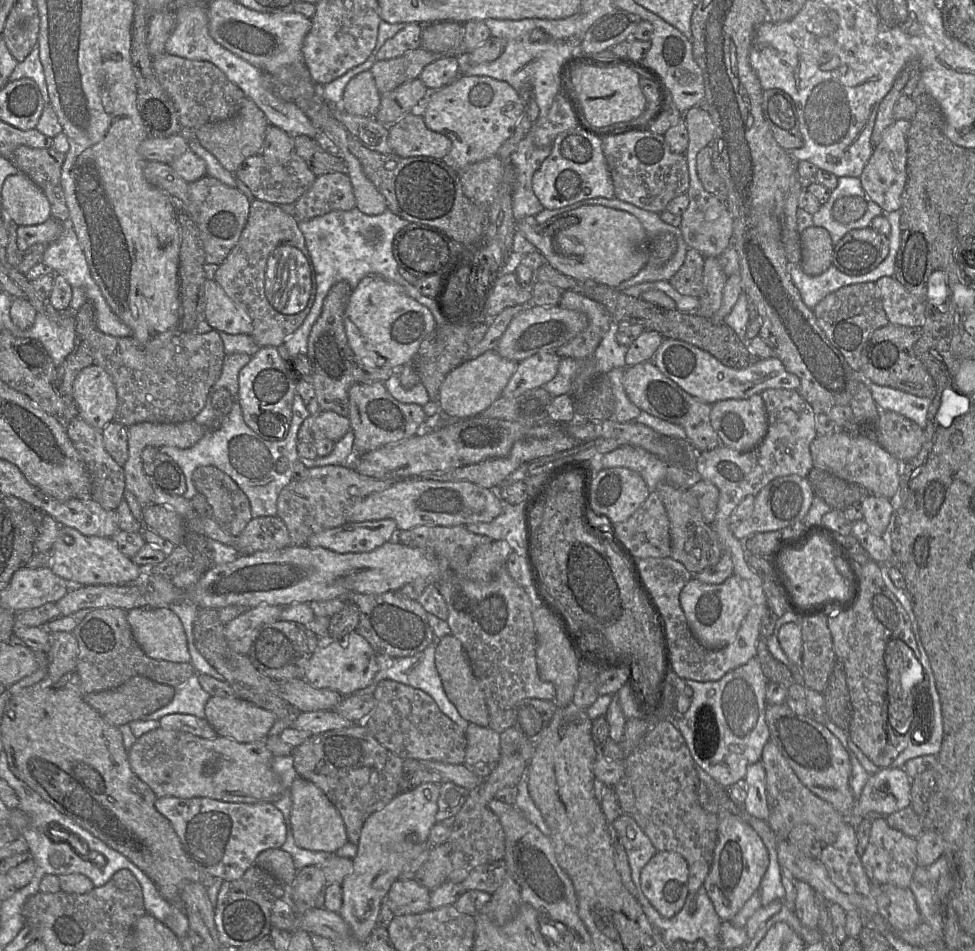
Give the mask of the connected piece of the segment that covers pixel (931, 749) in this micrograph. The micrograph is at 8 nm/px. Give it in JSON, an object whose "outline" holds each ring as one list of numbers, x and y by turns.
{"outline":[[921,637,915,638,918,646,918,658,923,666,925,673,924,686,928,688,927,698,931,704,932,698,932,719,929,726,924,733,918,736,919,732,913,735,913,742,911,742,893,761,888,768,903,768,903,765,909,759,913,759,923,755,935,755,939,753,943,740,943,720,941,703,939,699,939,692,934,678,934,673,931,667,927,664,925,659,925,650]]}

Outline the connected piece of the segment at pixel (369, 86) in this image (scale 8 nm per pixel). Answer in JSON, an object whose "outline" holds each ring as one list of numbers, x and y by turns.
{"outline":[[364,71,353,77,345,87,342,109,347,113,374,117,381,101,381,95,376,87,370,71]]}

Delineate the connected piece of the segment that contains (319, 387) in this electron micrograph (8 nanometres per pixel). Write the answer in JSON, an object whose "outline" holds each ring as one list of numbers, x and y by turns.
{"outline":[[347,281,334,284,324,299,321,314,311,328,308,337,307,357,311,365,311,384,314,388,321,411,333,411,347,417,349,415,348,391,354,384,385,382,397,370,376,367,359,359,348,345,343,318,353,288]]}

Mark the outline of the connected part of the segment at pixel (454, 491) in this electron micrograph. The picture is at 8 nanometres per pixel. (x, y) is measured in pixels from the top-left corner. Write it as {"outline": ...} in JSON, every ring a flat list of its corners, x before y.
{"outline":[[432,479,398,480,389,488,375,492,349,508,347,522,393,519,398,531,417,526,467,526,488,523,502,512,502,499,494,490,469,481,437,481]]}

